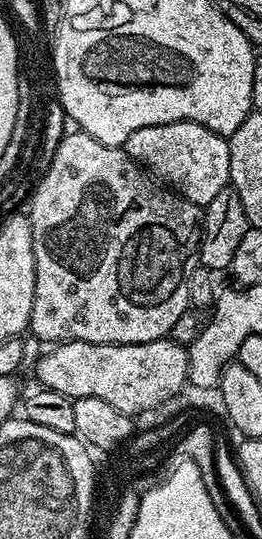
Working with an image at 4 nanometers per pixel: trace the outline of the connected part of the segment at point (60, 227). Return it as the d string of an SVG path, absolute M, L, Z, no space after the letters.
M77 129L62 136L54 155L44 167L42 180L37 180L28 199L28 218L32 229L32 253L36 261L36 289L32 301L32 317L29 334L43 339L46 345L57 345L75 339L89 343L147 343L165 339L171 334L180 315L190 307L188 297L188 277L192 277L195 267L199 266L198 244L202 242L203 208L197 207L177 191L171 191L159 180L151 177L134 160L126 156L122 147L109 147L85 135Z

